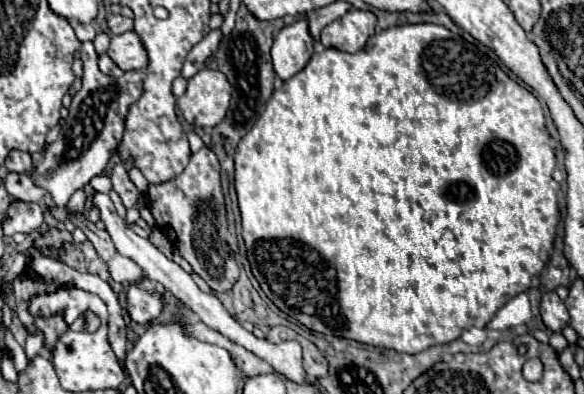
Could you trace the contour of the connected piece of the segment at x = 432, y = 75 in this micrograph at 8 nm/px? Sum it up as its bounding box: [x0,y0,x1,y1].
[235,24,559,354]

